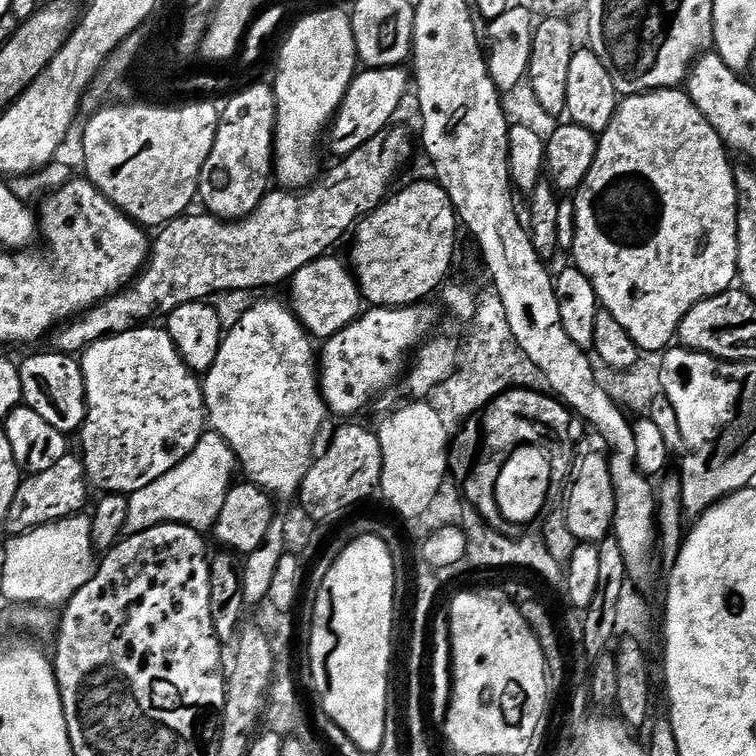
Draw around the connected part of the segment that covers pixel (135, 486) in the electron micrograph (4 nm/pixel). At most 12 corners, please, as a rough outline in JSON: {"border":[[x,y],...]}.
{"border":[[167,327],[91,344],[78,433],[101,493],[146,490],[206,431]]}

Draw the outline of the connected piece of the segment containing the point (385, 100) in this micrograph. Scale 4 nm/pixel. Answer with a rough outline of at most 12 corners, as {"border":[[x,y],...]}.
{"border":[[407,67],[353,76],[330,125],[343,158],[389,127],[410,96]]}

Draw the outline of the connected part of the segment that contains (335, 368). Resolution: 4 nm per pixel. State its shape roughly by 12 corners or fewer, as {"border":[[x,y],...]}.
{"border":[[369,307],[323,341],[320,392],[356,418],[405,375],[436,312]]}

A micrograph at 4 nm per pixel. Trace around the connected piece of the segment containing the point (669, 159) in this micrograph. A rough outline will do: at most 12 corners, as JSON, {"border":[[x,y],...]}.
{"border":[[680,88],[623,97],[570,256],[641,353],[737,283],[736,173]]}

